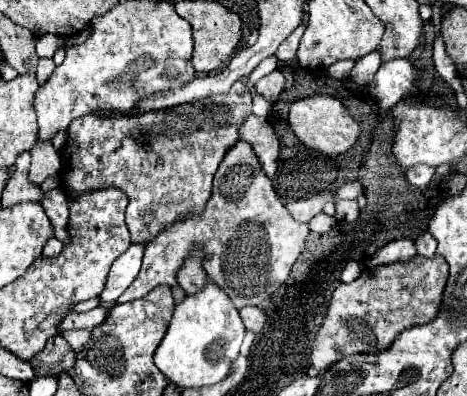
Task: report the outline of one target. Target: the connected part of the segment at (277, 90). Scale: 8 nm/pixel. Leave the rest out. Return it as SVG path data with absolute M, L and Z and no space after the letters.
M274 70L272 74L264 76L264 78L256 84L254 92L256 92L256 94L260 94L260 96L264 96L268 102L276 102L276 100L278 100L278 96L280 96L284 89L284 84L285 78L282 71Z

